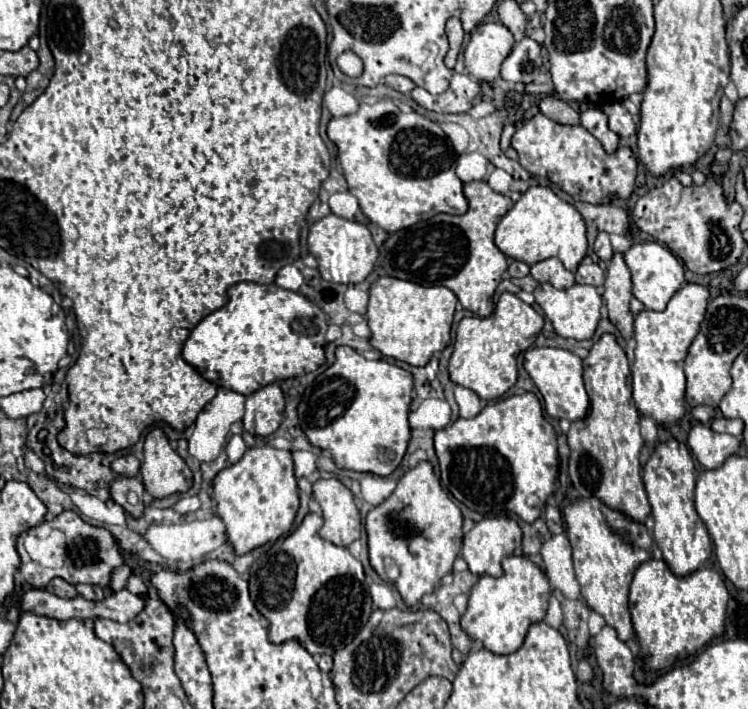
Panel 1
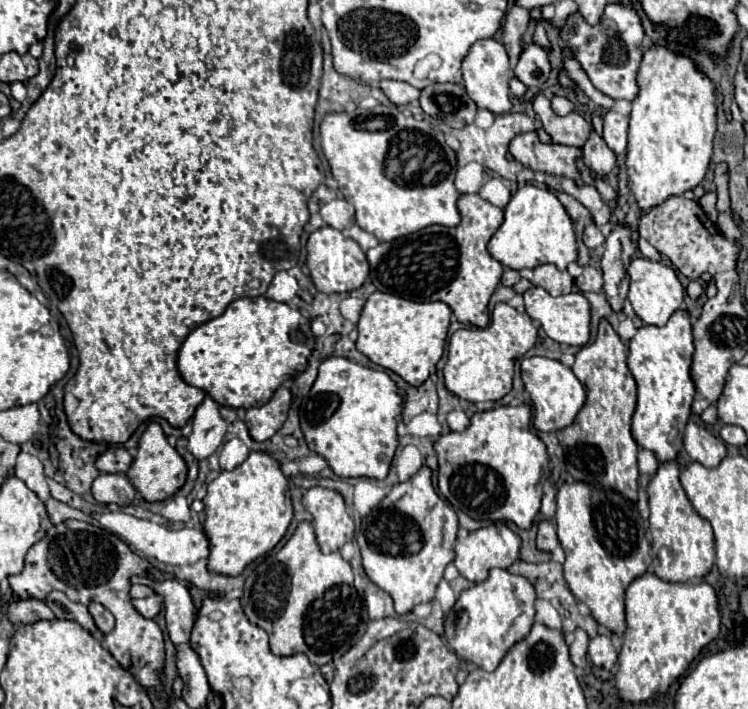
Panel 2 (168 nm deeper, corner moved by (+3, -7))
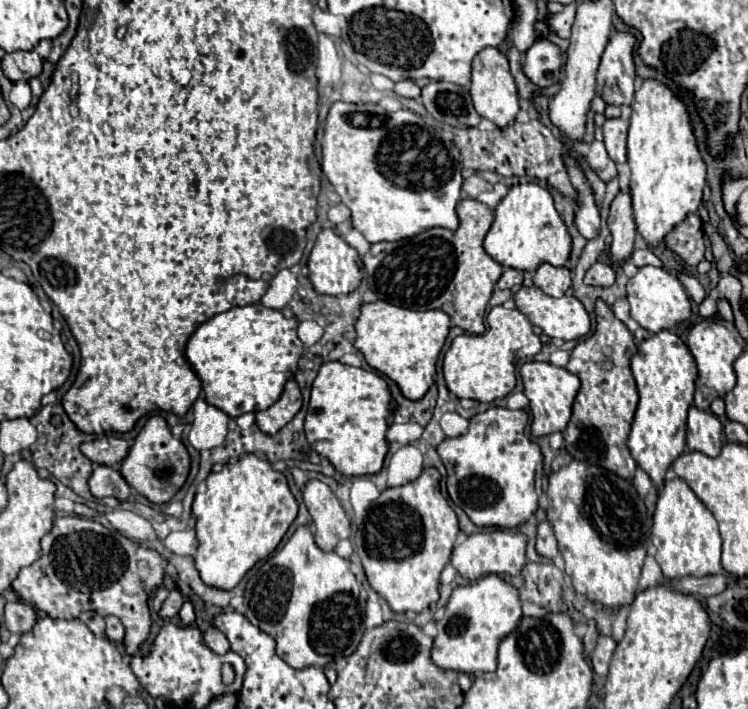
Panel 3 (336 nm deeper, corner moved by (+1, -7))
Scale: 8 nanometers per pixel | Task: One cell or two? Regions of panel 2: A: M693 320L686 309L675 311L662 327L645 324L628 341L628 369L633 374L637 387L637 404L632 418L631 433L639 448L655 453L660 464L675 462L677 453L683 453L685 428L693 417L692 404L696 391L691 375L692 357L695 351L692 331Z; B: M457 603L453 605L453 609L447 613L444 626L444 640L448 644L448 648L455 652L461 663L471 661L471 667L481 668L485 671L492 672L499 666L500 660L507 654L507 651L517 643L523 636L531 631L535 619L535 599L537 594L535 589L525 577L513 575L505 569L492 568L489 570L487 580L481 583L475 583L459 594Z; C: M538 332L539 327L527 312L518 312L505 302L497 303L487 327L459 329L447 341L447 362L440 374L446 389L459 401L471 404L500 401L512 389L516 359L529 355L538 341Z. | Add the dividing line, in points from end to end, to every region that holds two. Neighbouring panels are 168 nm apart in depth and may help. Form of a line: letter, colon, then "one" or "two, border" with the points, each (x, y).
A: one
B: one
C: one

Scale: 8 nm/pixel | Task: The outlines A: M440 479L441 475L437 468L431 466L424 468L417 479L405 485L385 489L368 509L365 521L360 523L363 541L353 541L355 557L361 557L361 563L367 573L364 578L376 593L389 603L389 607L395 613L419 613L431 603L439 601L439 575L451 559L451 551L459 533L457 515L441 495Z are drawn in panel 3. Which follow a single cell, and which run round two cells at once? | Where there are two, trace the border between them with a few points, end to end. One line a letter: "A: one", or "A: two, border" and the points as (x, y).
A: one

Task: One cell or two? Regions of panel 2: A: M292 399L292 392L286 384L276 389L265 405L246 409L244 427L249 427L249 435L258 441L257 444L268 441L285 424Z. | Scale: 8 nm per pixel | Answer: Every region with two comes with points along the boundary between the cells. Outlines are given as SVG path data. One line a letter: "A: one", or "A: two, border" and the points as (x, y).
A: one

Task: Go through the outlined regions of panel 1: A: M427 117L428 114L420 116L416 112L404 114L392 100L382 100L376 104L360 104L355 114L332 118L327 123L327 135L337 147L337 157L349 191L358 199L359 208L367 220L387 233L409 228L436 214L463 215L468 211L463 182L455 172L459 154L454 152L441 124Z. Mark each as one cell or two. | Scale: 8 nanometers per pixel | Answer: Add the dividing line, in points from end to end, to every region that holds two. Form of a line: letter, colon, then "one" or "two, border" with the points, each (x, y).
A: one

